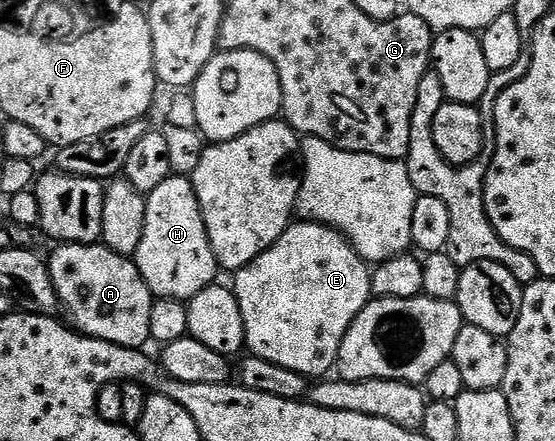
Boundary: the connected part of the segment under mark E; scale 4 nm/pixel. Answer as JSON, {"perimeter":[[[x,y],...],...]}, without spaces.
{"perimeter":[[[304,219],[290,224],[271,248],[236,270],[234,277],[237,278],[231,281],[239,311],[243,311],[248,352],[306,379],[321,379],[332,374],[343,335],[347,335],[359,311],[363,311],[363,307],[371,300],[370,276],[370,266],[349,246],[349,241],[341,233],[336,233],[326,225]]]}

